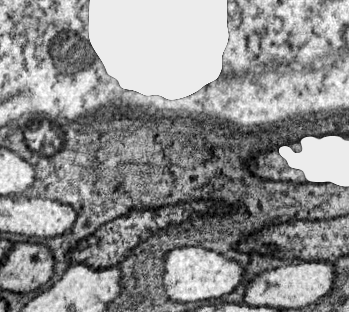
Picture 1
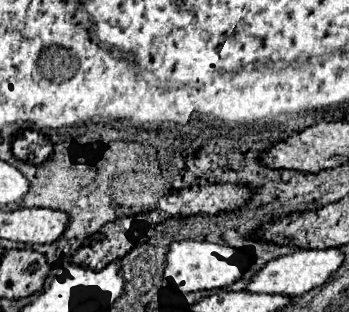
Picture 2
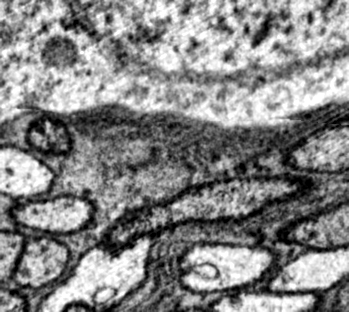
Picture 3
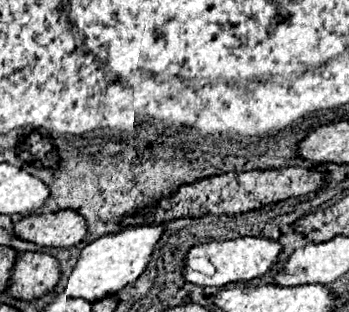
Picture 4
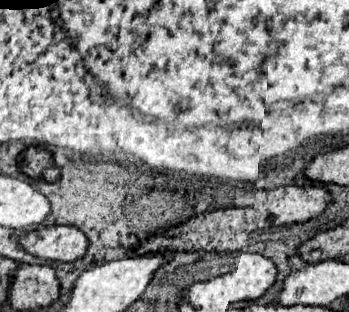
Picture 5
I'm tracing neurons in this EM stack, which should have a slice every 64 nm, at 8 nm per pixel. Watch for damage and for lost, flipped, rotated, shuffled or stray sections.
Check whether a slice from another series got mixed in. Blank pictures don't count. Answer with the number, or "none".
none

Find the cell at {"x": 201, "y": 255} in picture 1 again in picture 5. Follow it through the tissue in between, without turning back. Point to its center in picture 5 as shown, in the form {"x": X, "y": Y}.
{"x": 242, "y": 277}

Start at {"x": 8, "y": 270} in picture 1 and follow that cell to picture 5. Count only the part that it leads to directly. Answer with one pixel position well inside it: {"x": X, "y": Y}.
{"x": 33, "y": 287}

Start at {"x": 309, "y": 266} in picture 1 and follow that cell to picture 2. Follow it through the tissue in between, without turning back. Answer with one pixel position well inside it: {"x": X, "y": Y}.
{"x": 296, "y": 275}

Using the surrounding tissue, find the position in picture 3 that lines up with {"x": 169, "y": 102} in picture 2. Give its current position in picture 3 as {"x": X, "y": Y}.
{"x": 169, "y": 88}

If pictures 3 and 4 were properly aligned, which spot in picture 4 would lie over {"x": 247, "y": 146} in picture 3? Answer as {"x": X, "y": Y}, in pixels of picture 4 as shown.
{"x": 240, "y": 142}

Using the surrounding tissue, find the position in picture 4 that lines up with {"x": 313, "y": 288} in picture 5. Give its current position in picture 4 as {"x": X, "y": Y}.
{"x": 326, "y": 264}

